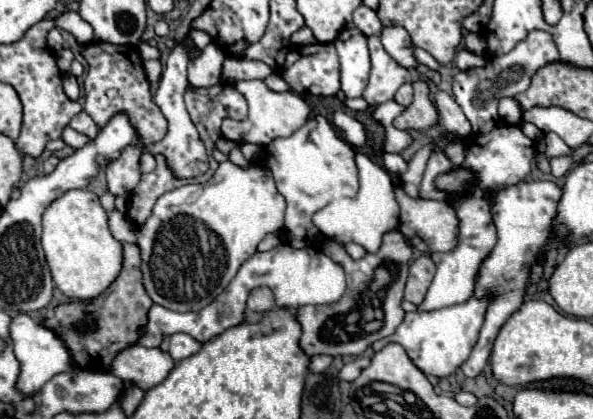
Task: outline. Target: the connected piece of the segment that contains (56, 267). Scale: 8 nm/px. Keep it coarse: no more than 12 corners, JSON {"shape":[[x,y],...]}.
{"shape":[[67,190],[43,212],[55,286],[99,296],[121,270],[121,242],[99,196]]}

